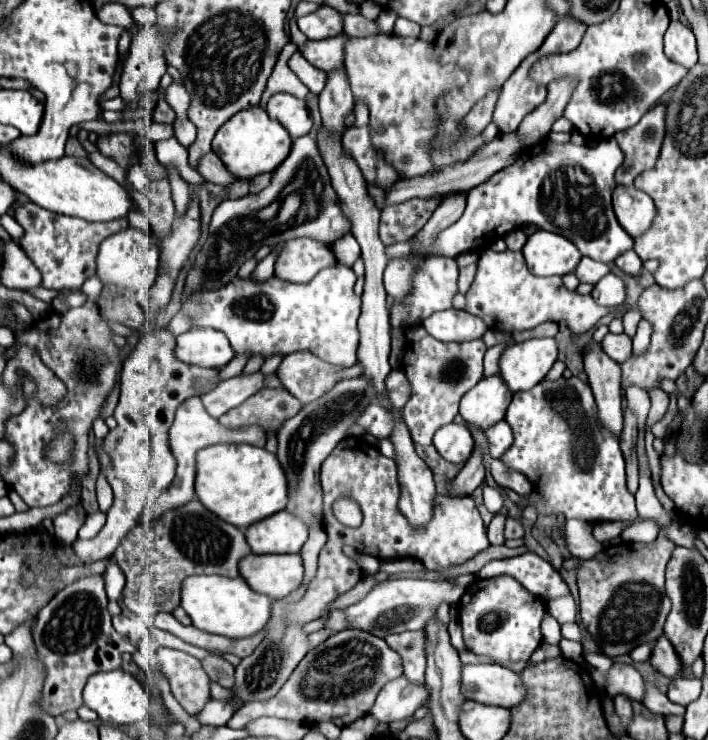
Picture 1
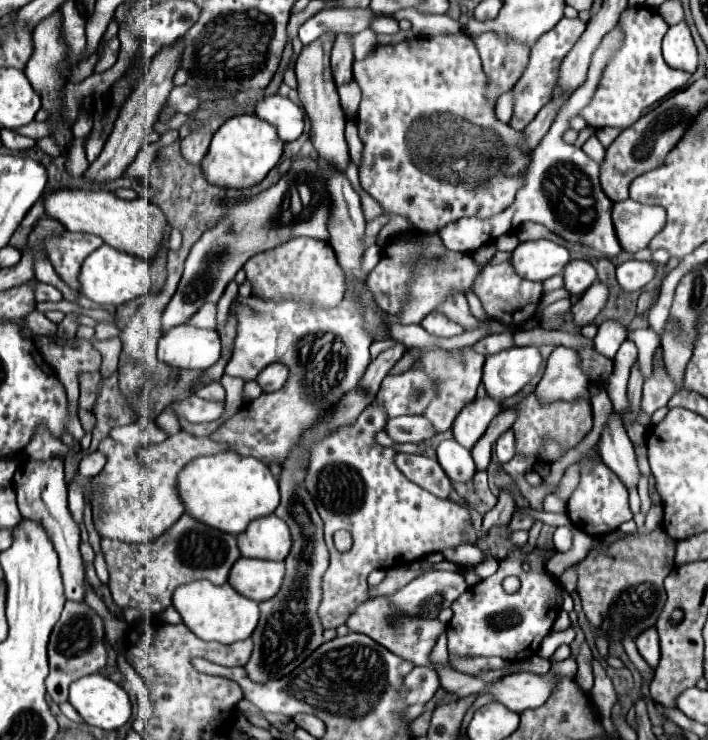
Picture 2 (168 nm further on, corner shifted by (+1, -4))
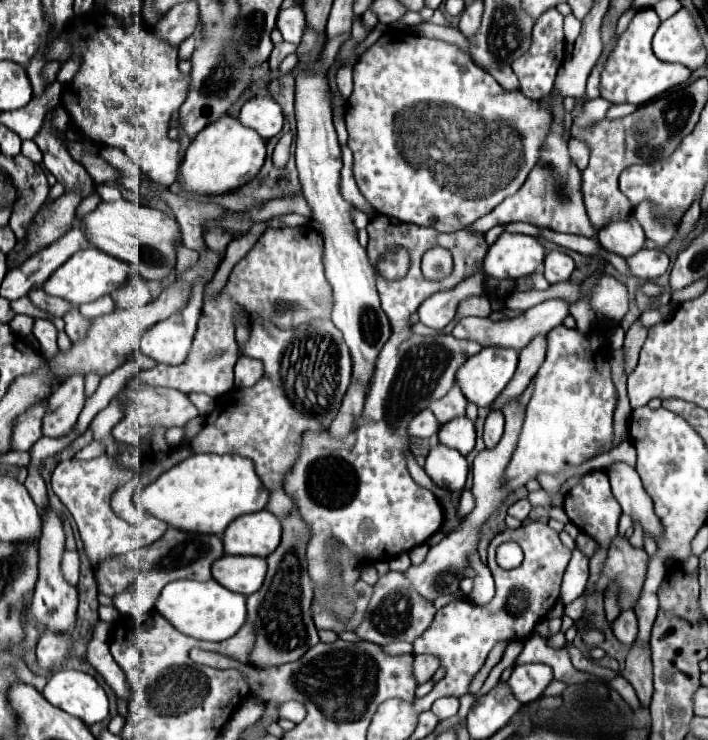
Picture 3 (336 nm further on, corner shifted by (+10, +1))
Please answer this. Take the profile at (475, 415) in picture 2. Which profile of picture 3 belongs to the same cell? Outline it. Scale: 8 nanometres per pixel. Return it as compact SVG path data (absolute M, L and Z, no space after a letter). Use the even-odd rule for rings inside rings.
M455 417L439 429L439 443L449 445L463 455L467 455L475 447L475 423L467 417Z

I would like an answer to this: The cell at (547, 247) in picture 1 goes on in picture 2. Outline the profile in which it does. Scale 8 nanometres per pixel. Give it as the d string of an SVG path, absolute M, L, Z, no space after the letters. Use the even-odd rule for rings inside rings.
M528 240L512 252L510 264L518 276L526 280L546 280L564 270L570 262L570 252L552 240Z

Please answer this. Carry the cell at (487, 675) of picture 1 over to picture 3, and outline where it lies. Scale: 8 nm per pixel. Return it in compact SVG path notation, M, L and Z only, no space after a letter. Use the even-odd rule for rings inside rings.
M545 663L515 665L509 677L509 687L519 703L531 703L543 695L547 685L553 681L553 669Z

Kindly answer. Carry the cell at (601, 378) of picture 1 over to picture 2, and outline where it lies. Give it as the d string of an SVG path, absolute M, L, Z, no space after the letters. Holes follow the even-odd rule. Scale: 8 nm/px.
M610 414L604 426L598 446L600 446L602 462L620 478L620 482L626 488L636 488L640 480L640 470L636 464L634 448L622 422L614 420L614 414Z

